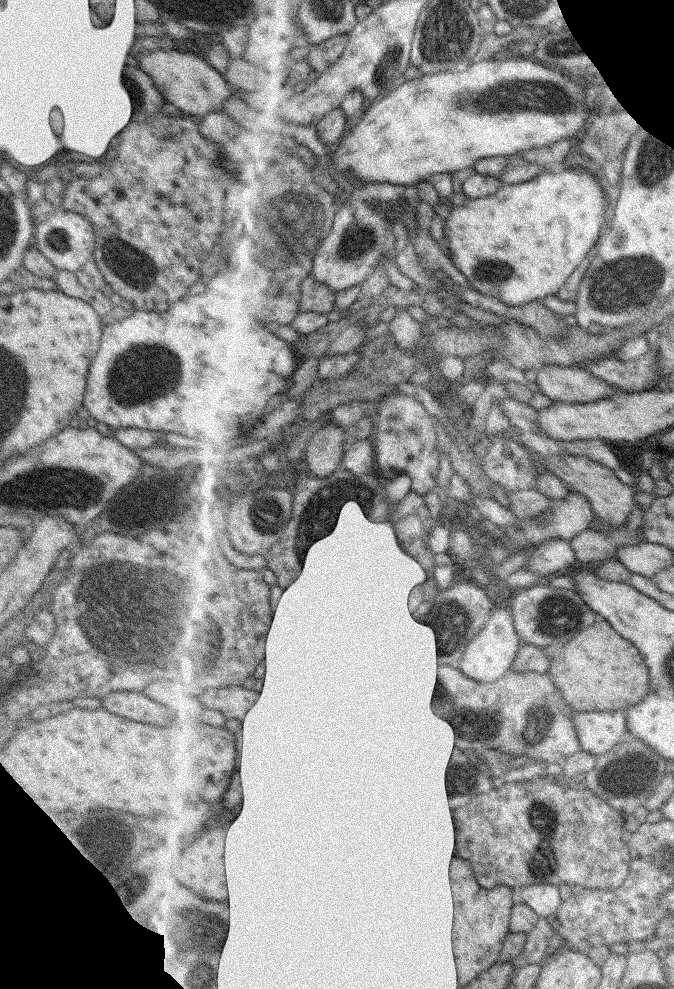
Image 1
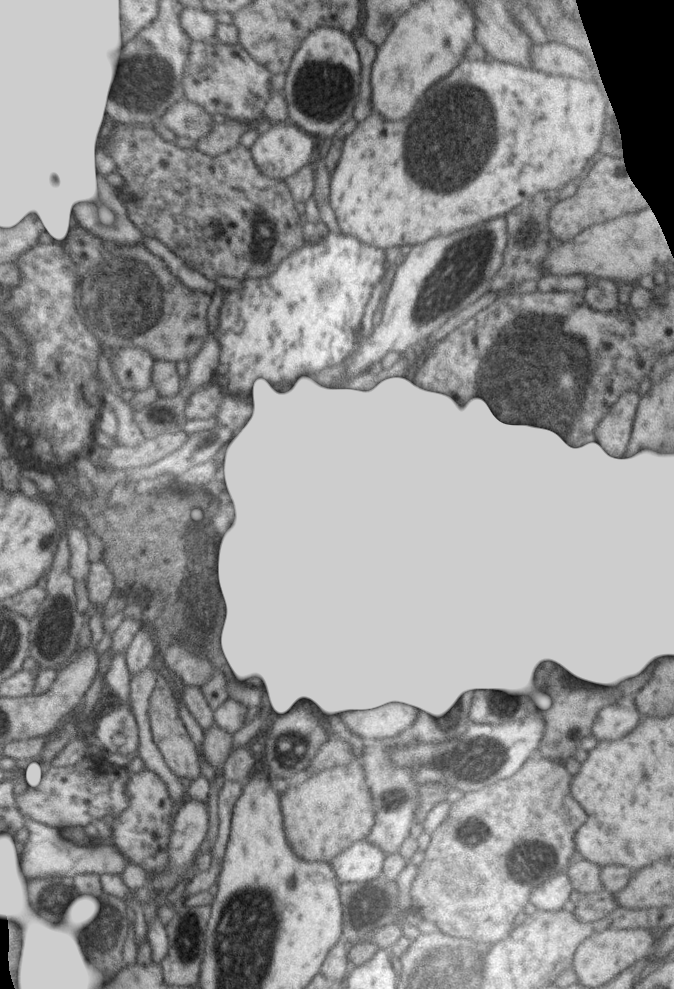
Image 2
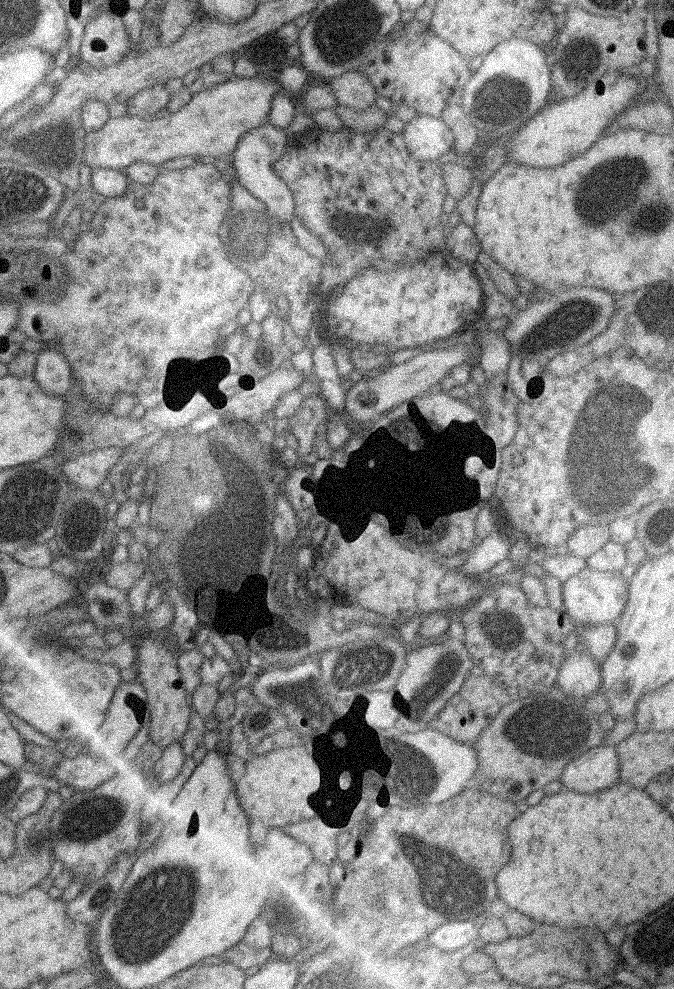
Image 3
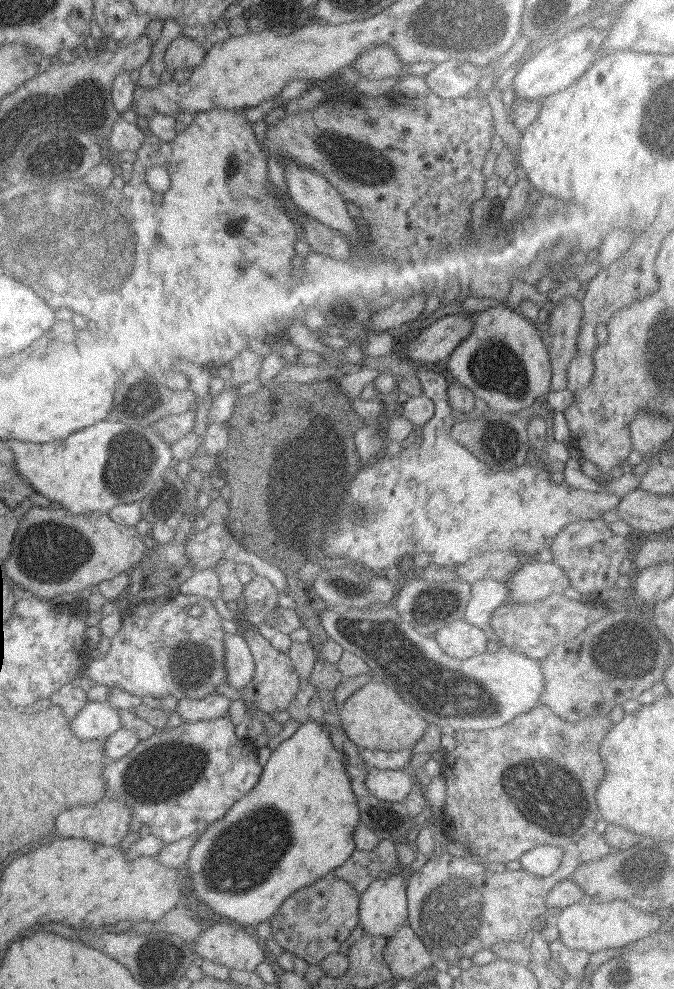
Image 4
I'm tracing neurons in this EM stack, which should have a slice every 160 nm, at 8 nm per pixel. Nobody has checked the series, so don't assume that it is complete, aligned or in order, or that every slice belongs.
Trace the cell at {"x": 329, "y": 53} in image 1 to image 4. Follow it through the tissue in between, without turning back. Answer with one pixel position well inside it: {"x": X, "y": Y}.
{"x": 183, "y": 52}

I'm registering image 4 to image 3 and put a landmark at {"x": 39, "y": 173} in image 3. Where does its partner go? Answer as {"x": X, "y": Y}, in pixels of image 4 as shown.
{"x": 68, "y": 136}

